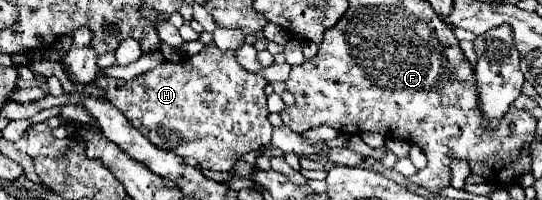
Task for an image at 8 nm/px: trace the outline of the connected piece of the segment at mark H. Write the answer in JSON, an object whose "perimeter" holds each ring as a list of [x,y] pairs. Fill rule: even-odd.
{"perimeter":[[[212,42],[200,54],[182,56],[180,62],[164,60],[154,70],[140,74],[134,80],[118,80],[110,76],[102,76],[94,86],[102,88],[106,98],[132,122],[136,130],[140,130],[152,144],[160,146],[160,150],[174,152],[178,156],[194,156],[198,164],[206,170],[228,172],[234,168],[238,158],[246,152],[258,150],[264,144],[270,144],[272,124],[268,122],[268,108],[266,108],[266,80],[258,74],[244,70],[236,54],[232,50],[222,52]]]}

